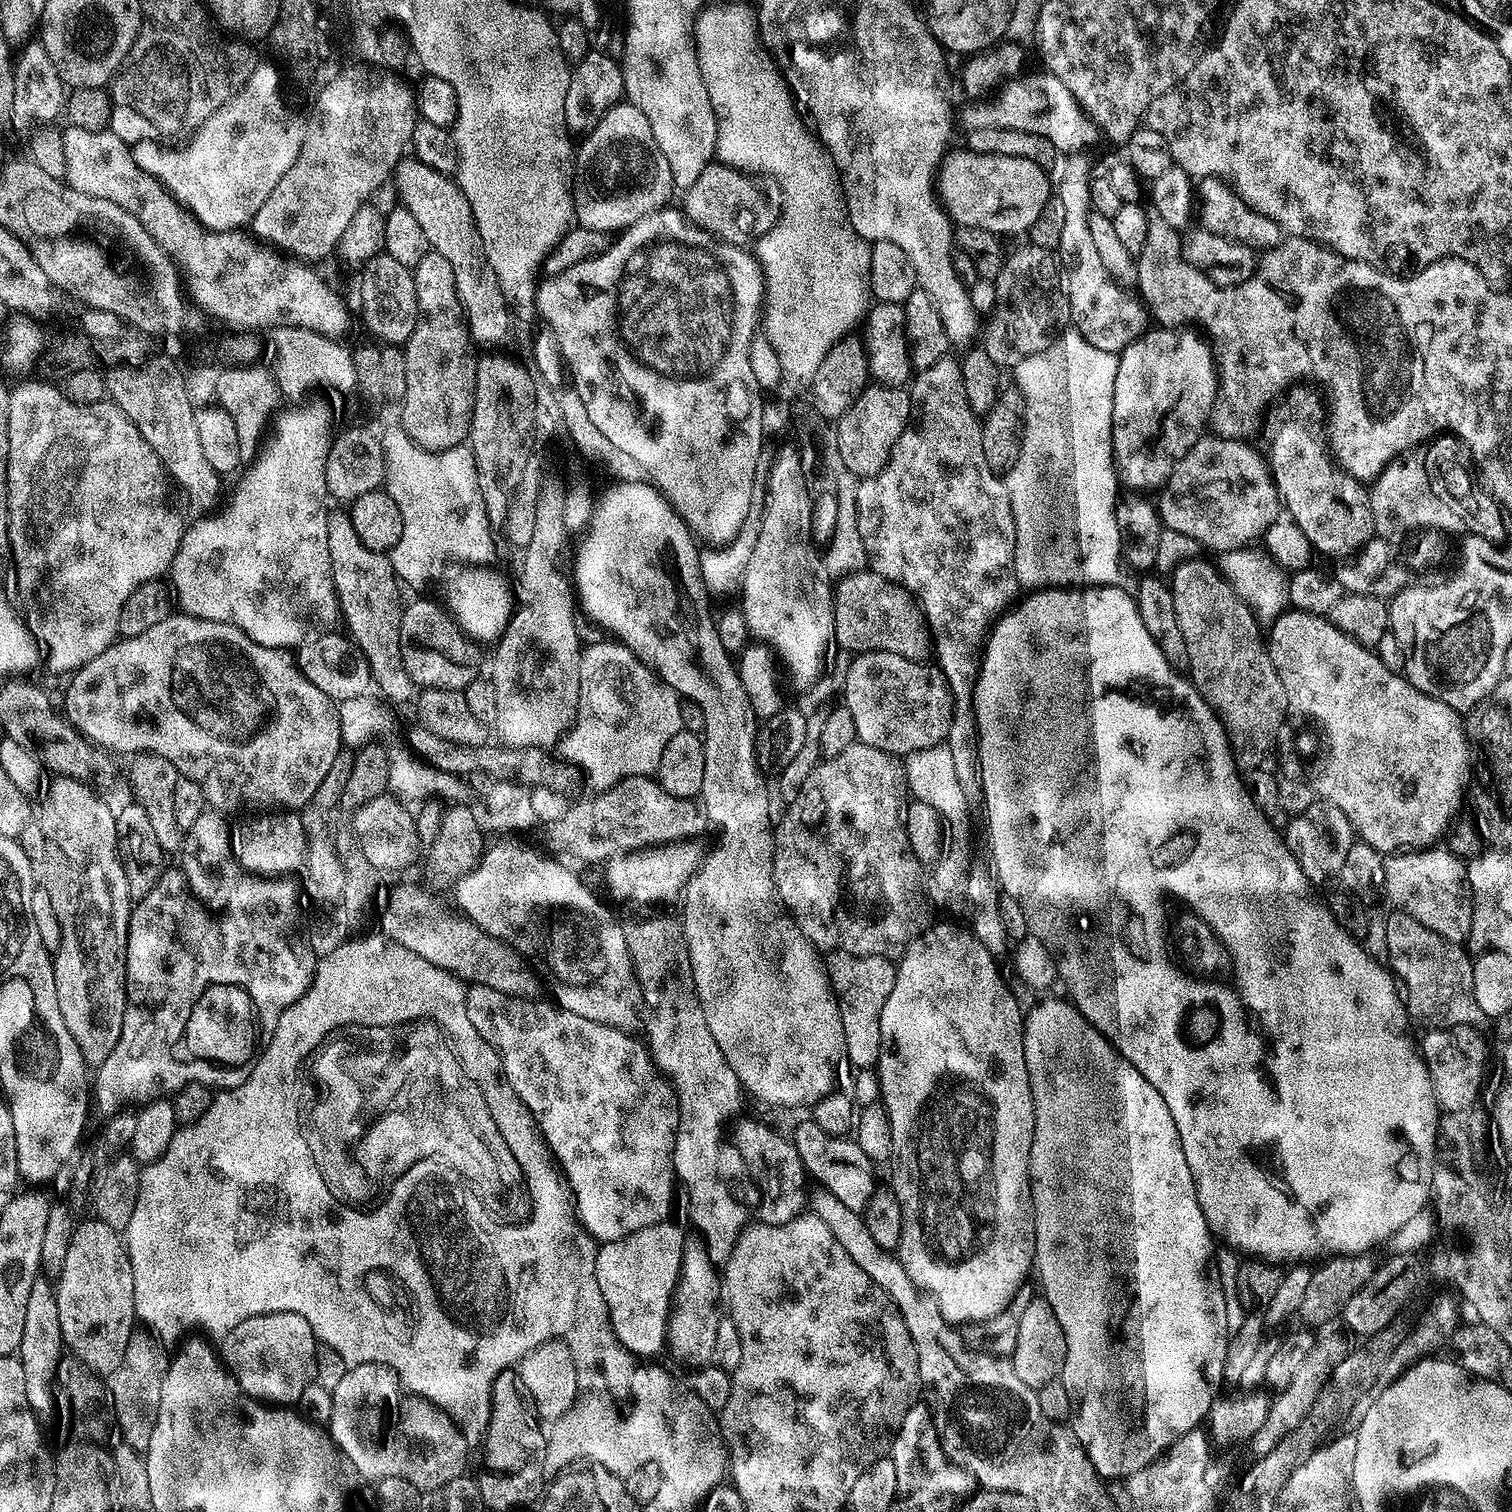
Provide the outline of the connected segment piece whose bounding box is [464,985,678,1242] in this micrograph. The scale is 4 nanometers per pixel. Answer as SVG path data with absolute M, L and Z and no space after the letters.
M473 985L467 989L464 1009L470 1018L470 1023L474 1025L474 1030L478 1030L478 1034L482 1034L482 1038L486 1038L486 1042L490 1042L490 1046L494 1046L494 1050L500 1055L500 1061L504 1067L504 1077L508 1079L508 1085L512 1087L514 1094L528 1109L528 1115L532 1117L547 1151L554 1157L555 1163L570 1189L570 1196L574 1201L574 1212L583 1231L593 1241L607 1242L621 1240L648 1226L665 1223L669 1219L668 1211L672 1208L672 1192L674 1196L674 1180L669 1172L678 1119L676 1097L672 1085L652 1060L652 1054L648 1051L645 1041L643 1039L635 1040L632 1037L635 1035L631 1031L615 1028L602 1022L590 1022L590 1018L581 1018L578 1014L570 1014L570 1010L559 1007L555 1003L547 1003L535 1004L532 998L508 996L502 990L490 990L486 986Z

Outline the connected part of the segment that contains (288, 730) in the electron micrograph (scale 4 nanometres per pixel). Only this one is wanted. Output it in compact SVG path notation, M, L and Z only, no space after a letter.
M170 614L162 622L158 622L158 626L142 630L142 634L117 639L116 643L102 650L98 658L90 658L86 666L71 673L68 682L68 689L64 692L62 715L88 743L95 744L105 753L132 752L131 754L151 754L166 758L166 762L170 762L180 771L181 777L202 782L207 807L221 814L244 812L247 808L252 814L264 814L269 810L301 810L314 798L314 792L330 772L334 760L342 756L340 717L334 701L301 675L293 657L285 649L262 646L232 624L202 620L196 616Z

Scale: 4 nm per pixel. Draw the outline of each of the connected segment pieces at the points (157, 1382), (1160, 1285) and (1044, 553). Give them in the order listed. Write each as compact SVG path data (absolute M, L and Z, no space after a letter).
M139 1342L133 1343L124 1356L123 1362L107 1377L106 1392L112 1396L112 1412L120 1427L120 1436L125 1445L133 1451L144 1454L150 1446L154 1426L158 1422L158 1406L162 1402L162 1378L165 1365L160 1364L160 1356L152 1348Z
M1061 998L1044 1000L1032 1009L1029 1007L1024 1017L1024 1053L1036 1115L1028 1163L1036 1247L1034 1272L1040 1275L1039 1291L1044 1300L1050 1302L1050 1310L1054 1310L1054 1318L1058 1318L1062 1334L1066 1334L1066 1362L1058 1378L1062 1386L1066 1386L1066 1394L1072 1403L1070 1431L1086 1450L1097 1474L1105 1481L1113 1482L1135 1472L1143 1473L1150 1462L1159 1461L1173 1444L1201 1427L1221 1395L1220 1387L1225 1387L1223 1370L1230 1333L1226 1322L1226 1298L1210 1271L1214 1258L1214 1237L1198 1206L1194 1178L1190 1174L1190 1166L1186 1166L1186 1154L1182 1154L1182 1142L1178 1138L1174 1118L1170 1118L1170 1110L1166 1110L1166 1102L1162 1102L1158 1090L1154 1090L1154 1086L1150 1086L1150 1082L1146 1082L1146 1078L1142 1078L1142 1074L1138 1074L1126 1058L1116 1053L1116 1047L1088 1023L1088 1019L1074 1005Z
M1068 330L1063 333L1054 343L1046 350L1042 350L1042 354L1036 354L1030 358L1026 358L1014 369L1015 387L1020 389L1024 396L1024 435L1020 438L1020 453L1014 462L1014 466L1009 468L1006 475L1003 477L1004 485L1008 491L1010 498L1010 510L1014 514L1014 532L1012 534L1012 541L1014 542L1014 574L1016 575L1016 583L1024 590L1039 590L1042 588L1118 588L1125 582L1124 572L1126 573L1126 565L1122 559L1120 550L1120 535L1118 534L1118 522L1116 521L1116 502L1118 499L1118 473L1116 465L1112 458L1112 411L1114 410L1114 374L1118 374L1119 355L1115 352L1106 352L1104 350L1097 350L1094 346L1090 346L1090 342L1086 342L1086 338L1082 338L1082 334L1075 330Z

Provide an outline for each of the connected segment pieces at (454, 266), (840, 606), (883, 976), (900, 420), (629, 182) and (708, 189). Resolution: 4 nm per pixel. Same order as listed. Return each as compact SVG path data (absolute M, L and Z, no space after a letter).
M405 158L396 167L394 188L404 207L414 214L422 226L429 249L442 254L442 258L450 262L450 270L454 272L456 297L464 312L464 323L471 343L502 343L514 320L510 315L509 304L504 301L504 292L498 286L498 278L494 278L494 270L490 270L488 260L484 257L480 237L476 235L476 224L472 221L472 211L464 193L460 191L459 183L443 173L430 170L420 160Z
M871 570L852 572L835 581L832 634L848 654L885 652L921 662L930 656L930 637L917 605L897 585Z
M832 950L827 953L826 967L840 1011L844 1056L854 1067L860 1068L856 1070L875 1069L880 1053L882 1006L886 1006L886 998L890 998L890 990L894 990L896 964L881 956L855 956L849 952Z
M869 383L863 394L856 399L835 421L836 441L834 447L839 460L857 478L878 474L888 461L894 442L902 434L912 417L912 397L904 388L888 388L885 384Z
M621 102L612 107L579 141L572 170L575 223L582 228L619 233L651 212L665 207L674 193L670 162L654 142L654 130L638 106Z
M719 162L710 163L702 174L698 174L698 182L683 193L682 211L705 233L712 235L713 232L717 241L737 246L751 245L768 231L774 220L767 198L752 180L755 179L749 173L738 168L729 168Z

